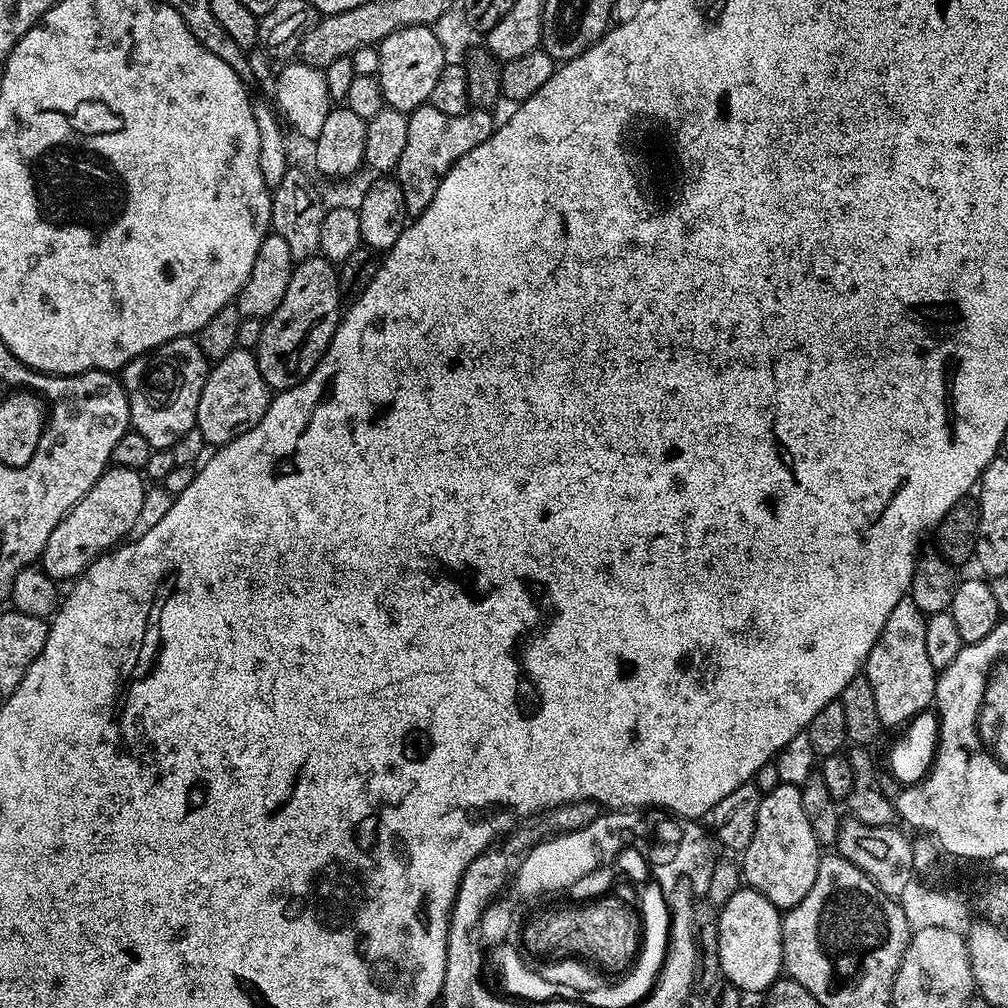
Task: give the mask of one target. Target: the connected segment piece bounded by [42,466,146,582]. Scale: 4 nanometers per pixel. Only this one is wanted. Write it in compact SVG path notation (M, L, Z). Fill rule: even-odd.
M112 466L105 470L98 482L94 482L87 494L65 514L62 522L54 526L54 534L50 534L44 547L44 573L57 582L71 581L96 557L115 549L138 519L145 491L145 477L137 469Z

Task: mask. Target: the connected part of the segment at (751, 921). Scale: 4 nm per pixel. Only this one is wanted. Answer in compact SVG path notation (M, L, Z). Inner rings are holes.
M741 887L719 909L718 958L723 979L729 980L741 993L763 993L781 975L784 966L781 909L775 908L760 892Z

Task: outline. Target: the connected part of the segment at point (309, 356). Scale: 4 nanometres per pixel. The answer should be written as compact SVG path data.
M322 255L311 256L293 267L290 286L278 310L264 320L262 338L254 349L258 370L269 389L283 390L302 383L318 366L332 341L342 315L340 273L337 265Z

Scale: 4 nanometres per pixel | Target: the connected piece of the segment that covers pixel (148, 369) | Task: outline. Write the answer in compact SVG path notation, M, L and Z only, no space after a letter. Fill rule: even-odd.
M179 336L162 346L153 348L151 352L143 352L138 358L134 358L122 369L122 383L124 392L128 395L128 418L131 427L146 442L150 442L152 449L167 448L182 438L190 429L196 427L196 411L198 410L198 398L202 398L202 386L208 377L210 361L202 354L202 350L192 336Z

